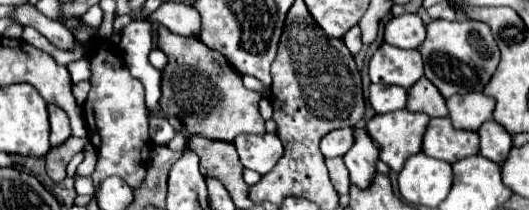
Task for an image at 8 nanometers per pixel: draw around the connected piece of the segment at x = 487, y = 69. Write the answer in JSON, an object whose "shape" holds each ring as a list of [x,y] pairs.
{"shape":[[[433,20],[427,24],[427,38],[417,50],[425,62],[425,78],[437,86],[443,98],[451,98],[453,94],[481,92],[499,64],[499,50],[489,26],[475,20]]]}

